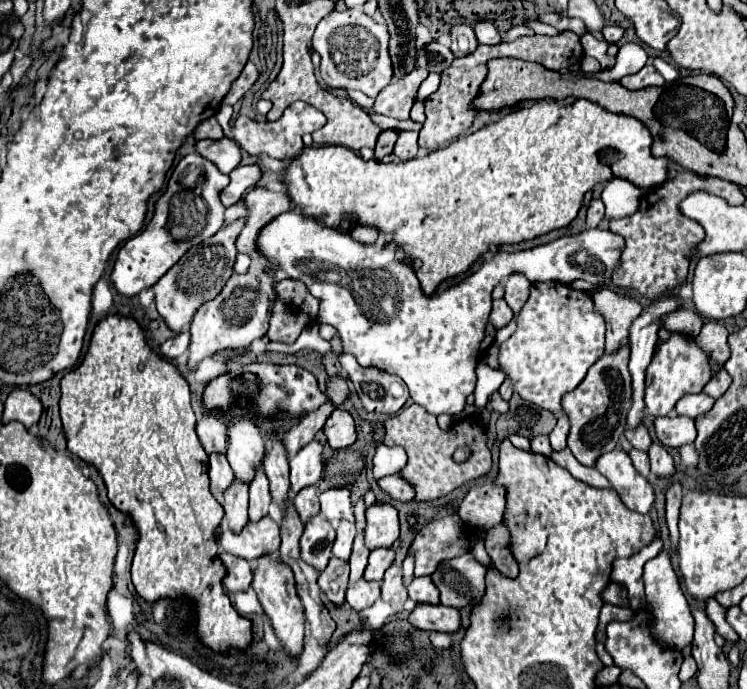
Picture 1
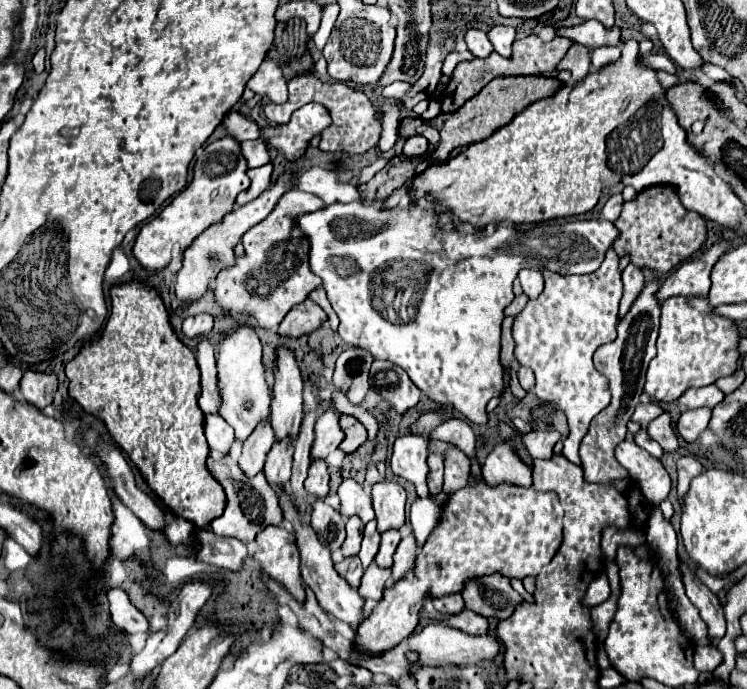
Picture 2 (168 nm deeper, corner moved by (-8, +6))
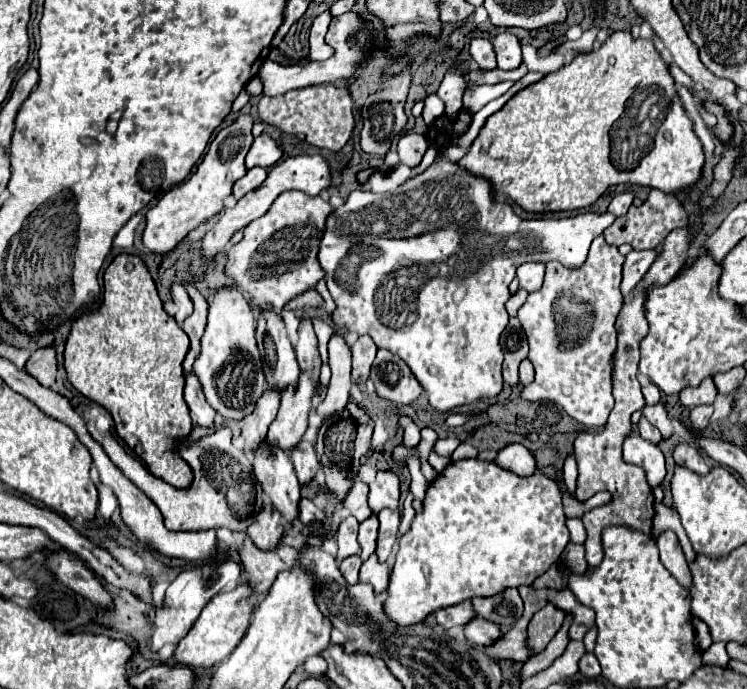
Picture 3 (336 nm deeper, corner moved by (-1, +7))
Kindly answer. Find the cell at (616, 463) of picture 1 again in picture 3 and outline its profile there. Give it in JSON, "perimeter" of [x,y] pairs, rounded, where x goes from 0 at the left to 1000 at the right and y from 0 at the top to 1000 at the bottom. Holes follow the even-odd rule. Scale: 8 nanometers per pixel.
{"perimeter":[[[842,630],[834,642],[834,668],[858,676],[866,688],[866,700],[871,708],[885,705],[890,694],[890,668],[877,644],[861,639],[853,630]]]}

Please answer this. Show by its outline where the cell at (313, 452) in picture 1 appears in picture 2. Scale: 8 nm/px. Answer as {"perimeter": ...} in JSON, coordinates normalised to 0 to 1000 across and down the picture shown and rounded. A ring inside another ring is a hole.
{"perimeter":[[[436,594],[428,599],[426,611],[423,611],[423,637],[418,646],[418,663],[428,663],[436,666],[436,660],[447,652],[452,652],[452,646],[461,637],[461,628],[455,623],[455,597],[452,594]]]}

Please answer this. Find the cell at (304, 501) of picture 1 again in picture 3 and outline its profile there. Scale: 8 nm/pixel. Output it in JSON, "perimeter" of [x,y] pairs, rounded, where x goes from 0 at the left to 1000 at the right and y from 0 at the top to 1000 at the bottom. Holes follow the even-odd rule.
{"perimeter":[[[403,639],[403,642],[390,653],[390,665],[392,665],[392,676],[395,676],[395,685],[398,685],[400,700],[403,700],[403,702],[414,702],[414,700],[422,694],[424,682],[430,679],[419,644]]]}

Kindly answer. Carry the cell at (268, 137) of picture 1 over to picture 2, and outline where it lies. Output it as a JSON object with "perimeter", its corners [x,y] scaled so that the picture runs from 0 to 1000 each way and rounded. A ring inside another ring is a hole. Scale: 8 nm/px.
{"perimeter":[[[412,149],[391,167],[386,181],[359,184],[359,187],[351,187],[348,193],[361,213],[378,219],[383,231],[396,234],[399,228],[407,225],[415,202],[426,196],[431,187],[436,187],[442,176],[444,173],[439,170],[439,161],[431,152]]]}

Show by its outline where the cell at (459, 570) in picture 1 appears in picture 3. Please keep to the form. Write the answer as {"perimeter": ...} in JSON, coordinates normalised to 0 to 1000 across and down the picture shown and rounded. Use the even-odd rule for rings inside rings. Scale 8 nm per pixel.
{"perimeter":[[[676,853],[676,859],[668,859],[665,865],[633,868],[631,877],[639,894],[663,903],[671,911],[684,911],[700,891],[700,871],[692,853]]]}

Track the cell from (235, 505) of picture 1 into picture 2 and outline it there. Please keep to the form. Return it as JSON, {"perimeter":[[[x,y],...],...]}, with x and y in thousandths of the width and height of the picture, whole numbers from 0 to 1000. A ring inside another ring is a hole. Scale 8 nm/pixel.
{"perimeter":[[[359,608],[348,611],[345,620],[340,623],[340,628],[327,640],[324,657],[319,663],[319,675],[324,678],[329,692],[337,692],[353,681],[356,657],[367,640],[369,640],[369,631],[367,631],[361,611]]]}

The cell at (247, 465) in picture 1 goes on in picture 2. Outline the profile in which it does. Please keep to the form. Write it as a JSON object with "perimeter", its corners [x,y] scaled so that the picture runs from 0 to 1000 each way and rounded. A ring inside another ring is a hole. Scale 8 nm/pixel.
{"perimeter":[[[321,469],[311,483],[305,483],[292,498],[289,533],[292,533],[292,567],[297,579],[292,602],[313,620],[316,637],[327,640],[337,628],[337,623],[343,623],[343,617],[353,611],[353,605],[359,605],[361,599],[361,562],[353,547],[351,501],[340,475]]]}

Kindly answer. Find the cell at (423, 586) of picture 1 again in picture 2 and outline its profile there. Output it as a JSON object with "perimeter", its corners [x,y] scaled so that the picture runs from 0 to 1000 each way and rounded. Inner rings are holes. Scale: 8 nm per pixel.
{"perimeter":[[[618,864],[589,866],[589,869],[581,869],[581,881],[592,893],[610,893],[610,890],[616,890],[621,884],[621,869],[618,869]]]}

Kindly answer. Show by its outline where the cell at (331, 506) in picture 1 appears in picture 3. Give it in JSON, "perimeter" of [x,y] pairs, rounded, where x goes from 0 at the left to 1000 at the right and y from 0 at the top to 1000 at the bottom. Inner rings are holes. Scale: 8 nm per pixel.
{"perimeter":[[[475,700],[475,702],[470,705],[470,711],[465,714],[462,726],[459,726],[459,734],[462,734],[481,758],[486,758],[486,755],[491,755],[491,752],[497,749],[497,737],[491,734],[491,714],[494,714],[491,702]]]}

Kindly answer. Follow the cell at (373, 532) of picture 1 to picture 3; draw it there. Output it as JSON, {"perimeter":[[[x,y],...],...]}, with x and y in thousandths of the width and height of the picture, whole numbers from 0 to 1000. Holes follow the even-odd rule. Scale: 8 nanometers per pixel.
{"perimeter":[[[505,685],[505,694],[494,702],[494,737],[505,749],[513,737],[526,737],[531,740],[534,734],[534,694],[526,685]]]}

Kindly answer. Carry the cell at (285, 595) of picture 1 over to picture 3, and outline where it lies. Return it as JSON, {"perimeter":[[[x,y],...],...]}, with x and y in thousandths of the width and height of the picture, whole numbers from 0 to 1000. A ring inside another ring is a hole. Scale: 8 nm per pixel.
{"perimeter":[[[352,734],[352,740],[344,746],[341,758],[331,766],[331,778],[339,784],[339,790],[355,801],[371,798],[382,775],[382,763],[376,758],[376,746],[365,734]]]}

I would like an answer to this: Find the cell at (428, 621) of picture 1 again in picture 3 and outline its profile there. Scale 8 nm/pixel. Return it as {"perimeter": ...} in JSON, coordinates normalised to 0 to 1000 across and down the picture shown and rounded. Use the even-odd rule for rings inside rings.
{"perimeter":[[[636,894],[628,906],[622,906],[620,909],[620,917],[622,917],[625,932],[631,938],[639,938],[639,940],[652,938],[652,935],[657,935],[660,929],[665,929],[671,923],[665,906],[652,903],[649,897],[641,897],[641,894]]]}

